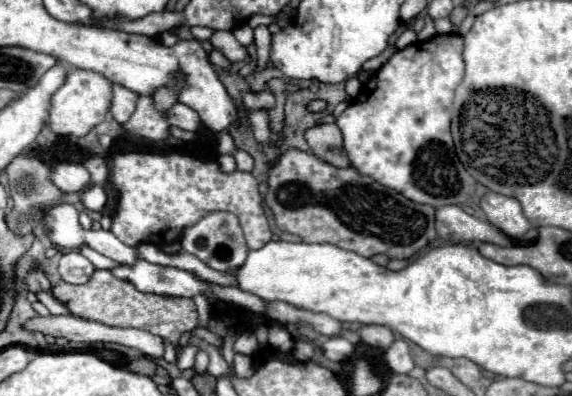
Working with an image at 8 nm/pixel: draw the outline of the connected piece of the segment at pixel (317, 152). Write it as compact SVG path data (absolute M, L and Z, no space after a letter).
M335 123L315 125L305 131L305 141L315 157L335 167L349 167L349 157L343 149L343 137Z

